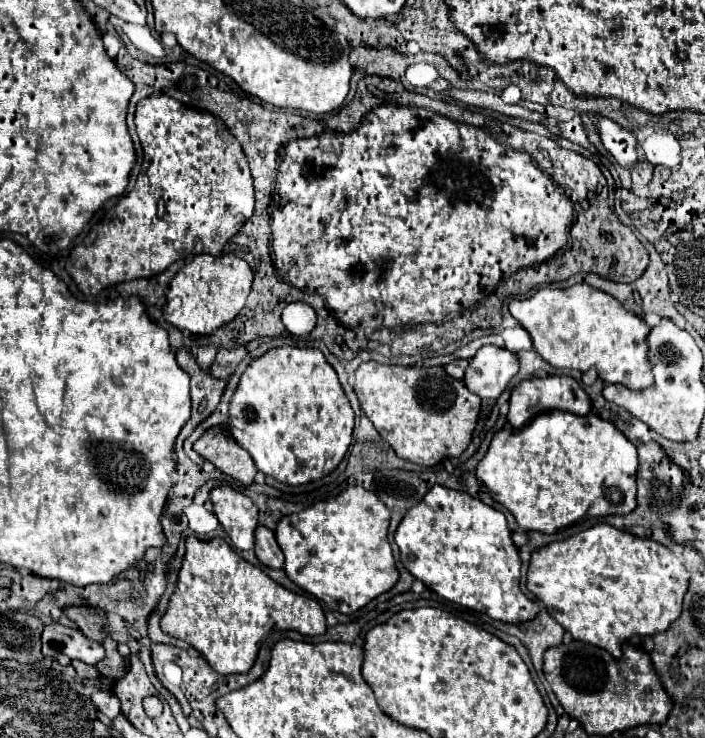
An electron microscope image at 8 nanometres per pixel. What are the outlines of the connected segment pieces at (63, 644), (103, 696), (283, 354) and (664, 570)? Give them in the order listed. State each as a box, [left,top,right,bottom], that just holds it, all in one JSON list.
[[41,623,105,665],[91,691,121,719],[227,347,353,485],[527,523,687,659]]

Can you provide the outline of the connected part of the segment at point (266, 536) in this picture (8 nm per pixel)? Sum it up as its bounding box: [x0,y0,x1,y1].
[255,525,283,569]

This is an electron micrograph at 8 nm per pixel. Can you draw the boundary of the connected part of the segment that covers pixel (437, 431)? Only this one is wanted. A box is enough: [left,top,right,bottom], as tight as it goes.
[353,361,481,467]

